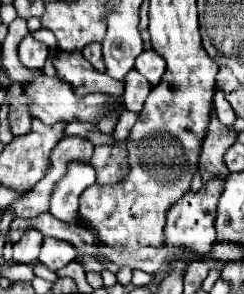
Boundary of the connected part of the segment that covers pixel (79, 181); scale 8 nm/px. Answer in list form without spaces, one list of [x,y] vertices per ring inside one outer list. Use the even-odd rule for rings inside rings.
[[[69,163],[67,175],[55,185],[51,195],[51,209],[57,219],[65,223],[77,221],[77,199],[81,191],[95,183],[95,169],[89,163]]]

